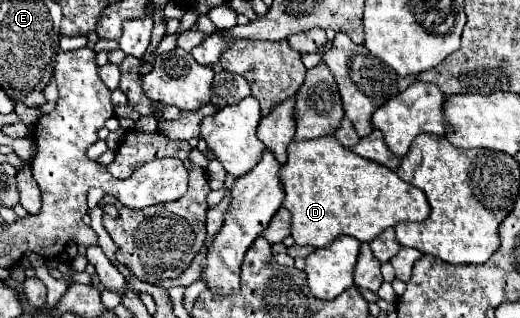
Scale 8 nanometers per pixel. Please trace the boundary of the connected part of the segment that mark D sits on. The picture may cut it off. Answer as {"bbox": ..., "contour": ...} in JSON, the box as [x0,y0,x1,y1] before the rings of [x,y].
{"bbox":[278,135,430,247],"contour":[[[334,135],[312,141],[292,141],[288,161],[278,173],[284,187],[284,207],[292,213],[292,237],[298,245],[326,247],[338,235],[352,235],[370,243],[386,227],[400,221],[424,221],[430,205],[424,191],[402,181],[396,171],[368,161],[342,147]]]}

